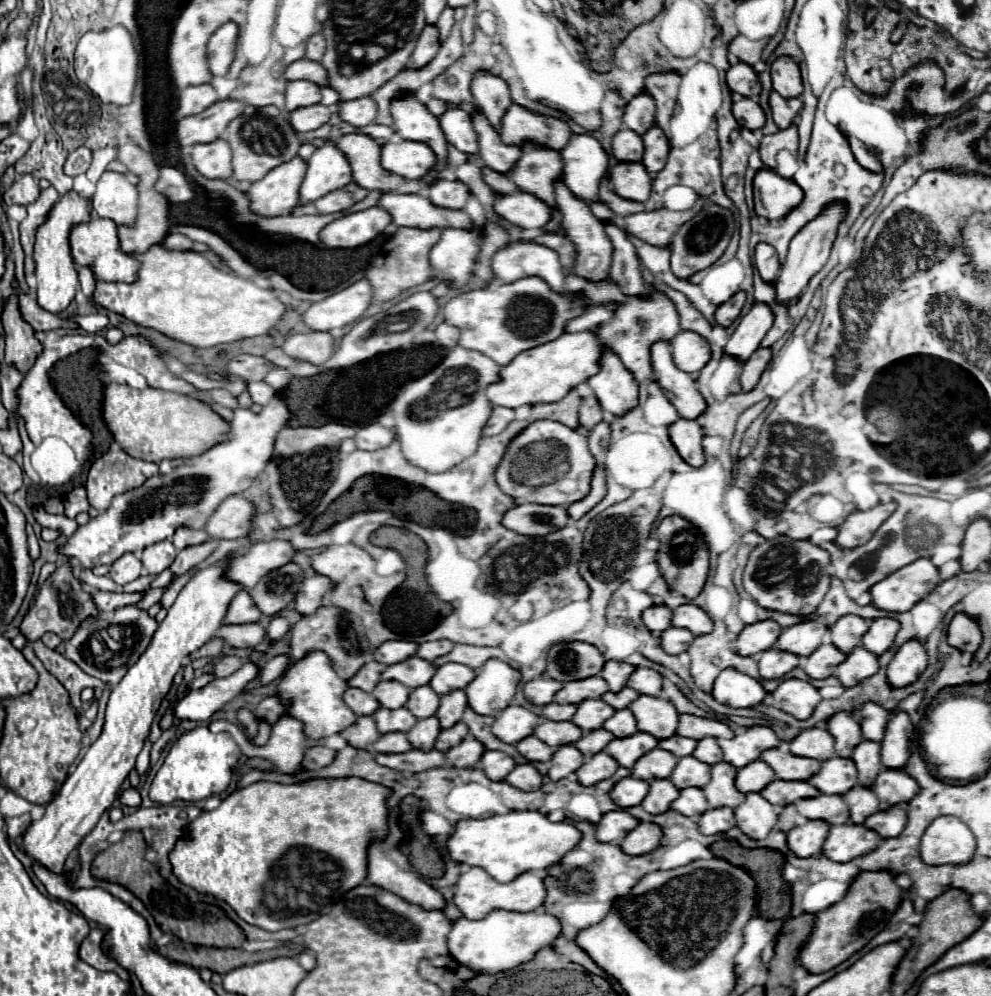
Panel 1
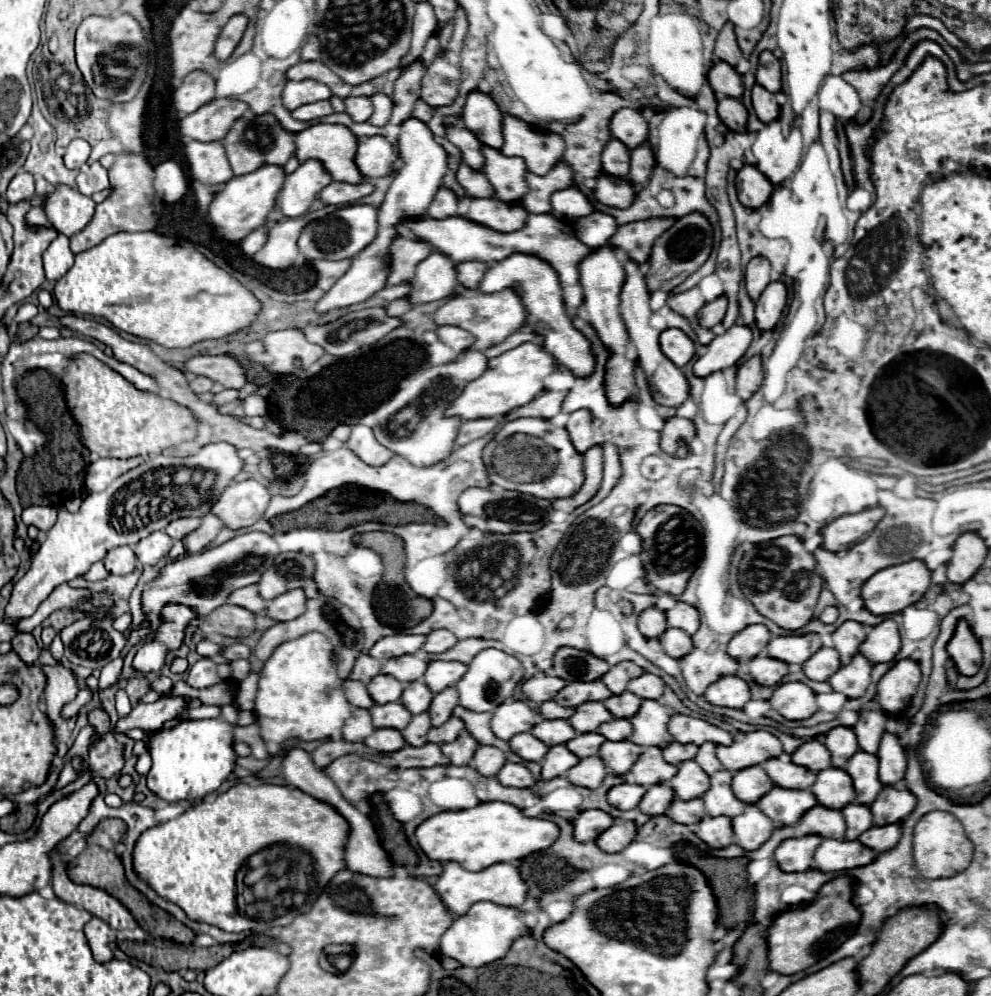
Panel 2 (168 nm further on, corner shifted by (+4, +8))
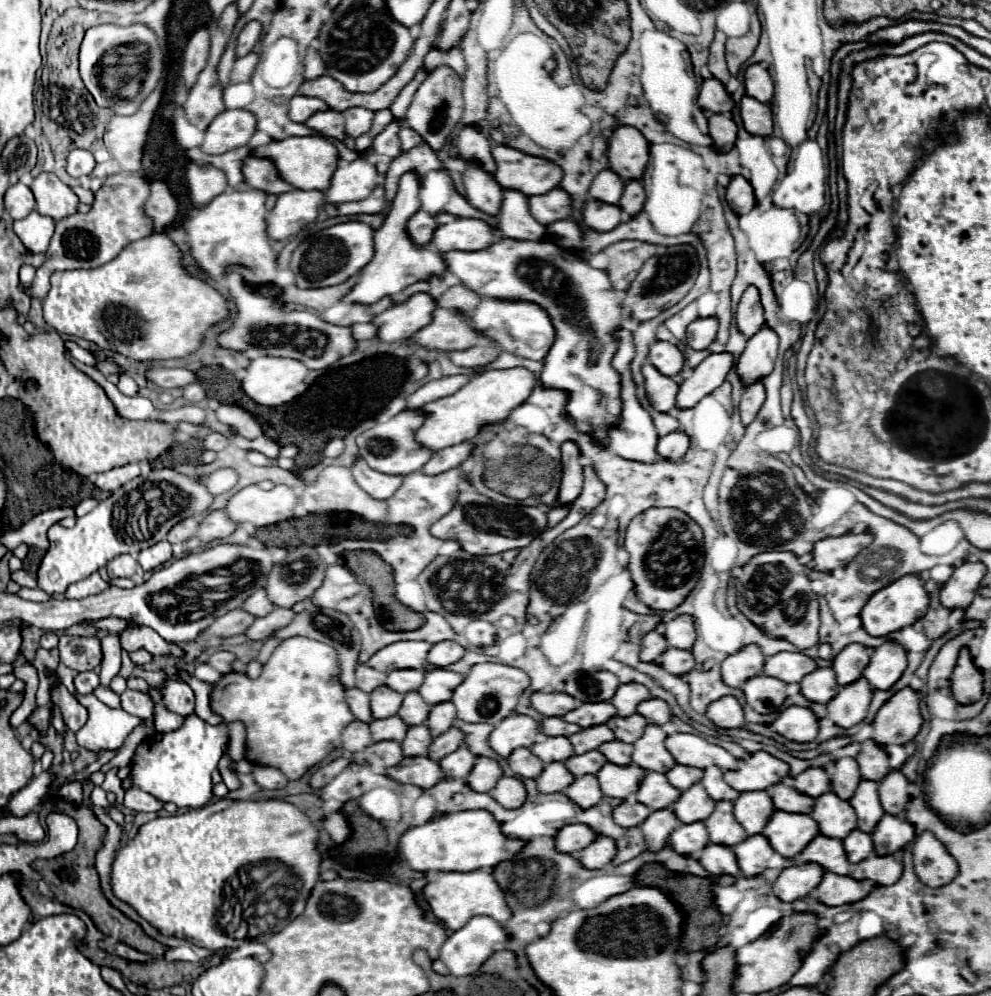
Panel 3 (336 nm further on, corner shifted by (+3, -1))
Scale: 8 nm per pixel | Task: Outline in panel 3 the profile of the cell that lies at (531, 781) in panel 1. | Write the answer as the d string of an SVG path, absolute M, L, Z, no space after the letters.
M501 776L497 786L489 792L503 808L507 810L515 810L519 806L523 806L525 798L527 798L527 792L521 784L521 780L517 778L507 778L507 776Z

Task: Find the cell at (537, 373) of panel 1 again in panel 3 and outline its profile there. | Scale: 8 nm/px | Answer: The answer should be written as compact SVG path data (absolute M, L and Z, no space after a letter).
M525 368L479 372L471 376L469 382L463 388L459 388L455 394L423 404L419 408L423 416L423 424L415 432L415 442L431 452L439 452L459 442L473 440L483 424L503 422L511 414L511 410L523 404L523 400L527 400L535 384L537 384L535 376Z

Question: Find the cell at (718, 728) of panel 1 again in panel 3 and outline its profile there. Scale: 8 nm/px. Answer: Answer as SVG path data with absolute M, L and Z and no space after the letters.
M673 734L665 740L665 748L675 758L675 762L683 766L695 766L701 770L709 766L717 766L723 772L739 770L741 766L741 762L733 758L727 750L709 744L705 738L695 734Z

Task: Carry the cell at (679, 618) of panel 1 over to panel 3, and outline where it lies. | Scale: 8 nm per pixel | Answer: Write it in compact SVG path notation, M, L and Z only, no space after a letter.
M677 616L671 622L665 624L665 632L663 632L667 644L671 648L683 648L683 650L691 650L693 642L695 642L695 624L693 624L693 616Z

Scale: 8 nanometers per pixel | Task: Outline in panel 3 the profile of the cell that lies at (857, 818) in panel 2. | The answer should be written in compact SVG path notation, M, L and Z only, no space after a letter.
M853 830L845 840L843 840L843 848L847 854L847 860L857 864L865 858L869 858L873 854L873 846L871 846L871 836L863 834L861 830Z

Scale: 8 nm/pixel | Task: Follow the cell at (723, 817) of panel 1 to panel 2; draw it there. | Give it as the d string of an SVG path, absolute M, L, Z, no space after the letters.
M706 815L704 819L690 823L688 825L692 833L696 833L704 843L712 847L726 847L734 841L734 831L732 831L732 821L726 815L720 817L710 817Z

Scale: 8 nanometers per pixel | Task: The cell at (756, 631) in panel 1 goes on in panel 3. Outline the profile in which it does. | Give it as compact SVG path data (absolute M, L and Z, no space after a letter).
M745 646L737 654L729 656L721 664L721 678L727 686L739 688L745 680L763 672L765 656L759 646Z

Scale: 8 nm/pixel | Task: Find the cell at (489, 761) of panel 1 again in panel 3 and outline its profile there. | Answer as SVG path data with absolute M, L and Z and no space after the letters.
M477 758L467 784L475 792L489 792L495 788L495 782L501 778L501 774L501 766L493 758Z

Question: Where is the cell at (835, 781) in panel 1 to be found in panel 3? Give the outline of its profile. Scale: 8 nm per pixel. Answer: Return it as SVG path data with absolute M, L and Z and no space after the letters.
M827 792L823 794L823 798L815 800L811 818L819 824L819 834L827 838L843 840L857 828L851 804L839 802L839 798L835 798L833 792Z

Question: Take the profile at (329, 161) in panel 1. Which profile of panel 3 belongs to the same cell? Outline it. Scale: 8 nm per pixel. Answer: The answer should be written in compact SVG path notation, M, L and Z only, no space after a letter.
M291 190L277 196L273 210L267 214L267 234L273 240L287 240L311 224L323 206L321 190Z

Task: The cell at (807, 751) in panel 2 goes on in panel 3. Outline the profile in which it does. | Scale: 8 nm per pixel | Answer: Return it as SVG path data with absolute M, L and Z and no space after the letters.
M809 768L785 784L795 788L801 794L807 794L811 798L819 798L821 794L825 794L829 790L829 776L823 768Z

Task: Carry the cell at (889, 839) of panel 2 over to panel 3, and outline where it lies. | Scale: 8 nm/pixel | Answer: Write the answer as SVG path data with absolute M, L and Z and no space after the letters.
M869 856L859 864L851 864L851 878L871 880L875 886L891 886L901 878L903 866L897 856Z

